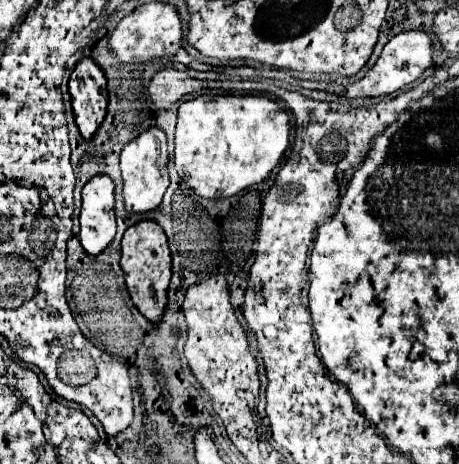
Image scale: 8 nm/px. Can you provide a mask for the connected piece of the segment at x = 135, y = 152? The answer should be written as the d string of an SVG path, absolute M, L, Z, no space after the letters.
M148 129L136 141L128 143L120 155L120 167L124 177L124 207L130 213L146 213L160 207L162 197L170 185L168 181L168 149L166 149L166 135L162 129Z

